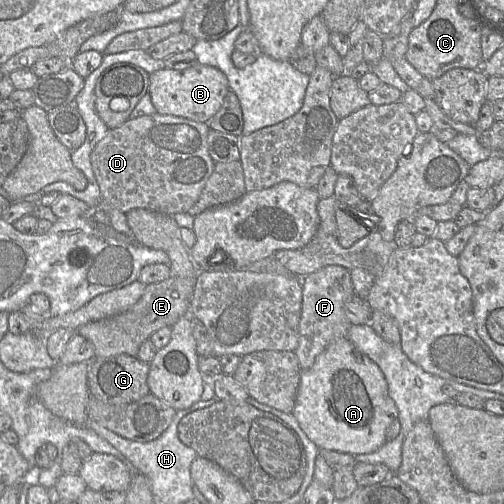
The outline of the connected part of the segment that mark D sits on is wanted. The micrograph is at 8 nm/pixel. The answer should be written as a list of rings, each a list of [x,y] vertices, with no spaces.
[[[159,113],[128,119],[119,127],[109,129],[107,135],[97,143],[90,157],[102,199],[124,213],[135,208],[170,216],[188,213],[198,201],[214,170],[215,162],[209,154],[207,143],[209,130],[207,123]]]

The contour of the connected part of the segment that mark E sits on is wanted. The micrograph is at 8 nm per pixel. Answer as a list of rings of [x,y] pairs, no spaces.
[[[176,276],[149,284],[140,299],[128,310],[82,325],[76,330],[76,333],[92,342],[95,348],[95,358],[119,354],[136,356],[140,345],[154,332],[163,327],[172,327],[180,318],[189,315],[194,286],[195,278]]]

